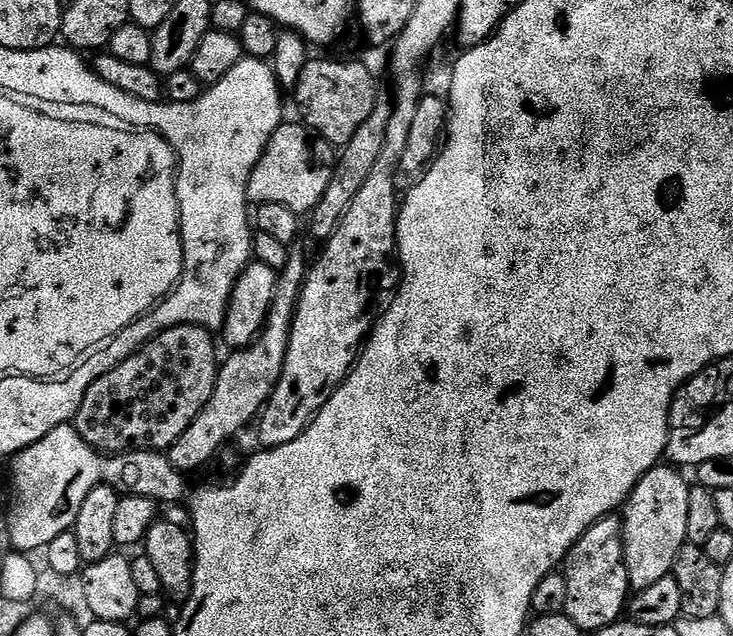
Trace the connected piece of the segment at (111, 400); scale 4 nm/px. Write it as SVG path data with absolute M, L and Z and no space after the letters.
M183 324L143 344L86 390L74 421L77 434L101 454L163 453L171 448L214 390L218 359L212 336L207 328Z

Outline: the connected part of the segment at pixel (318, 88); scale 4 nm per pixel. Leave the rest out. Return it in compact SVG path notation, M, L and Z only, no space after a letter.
M309 59L307 66L302 70L294 89L296 104L300 107L303 123L311 128L316 135L328 143L329 146L343 146L358 134L358 126L370 118L370 110L374 110L378 89L372 72L364 64L355 64L352 60L316 60Z

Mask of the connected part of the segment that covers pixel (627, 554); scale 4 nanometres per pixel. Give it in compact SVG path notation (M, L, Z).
M664 467L650 469L622 508L624 561L628 586L633 593L646 590L646 586L654 586L654 582L662 582L662 578L672 575L678 554L688 543L686 513L690 510L690 484L684 481L680 473L683 471Z

